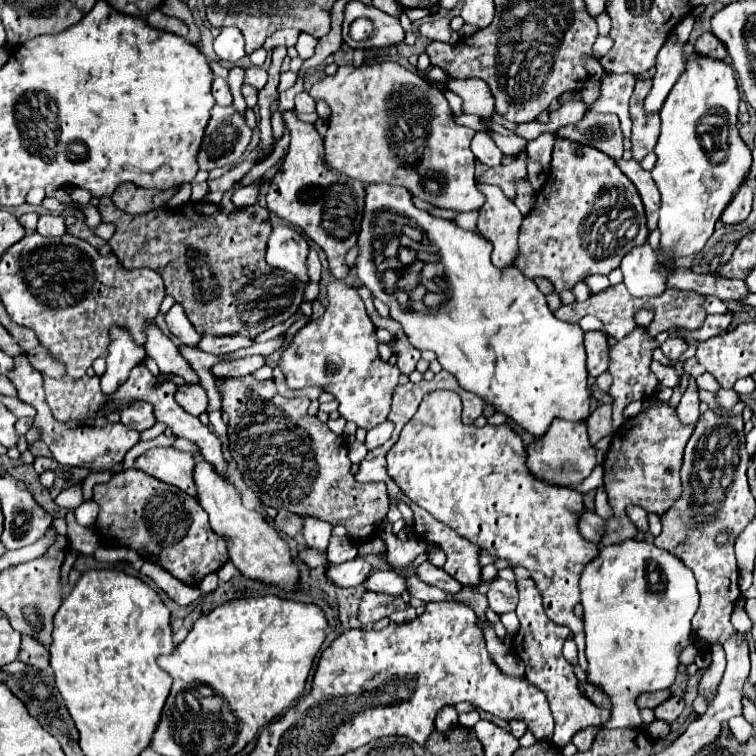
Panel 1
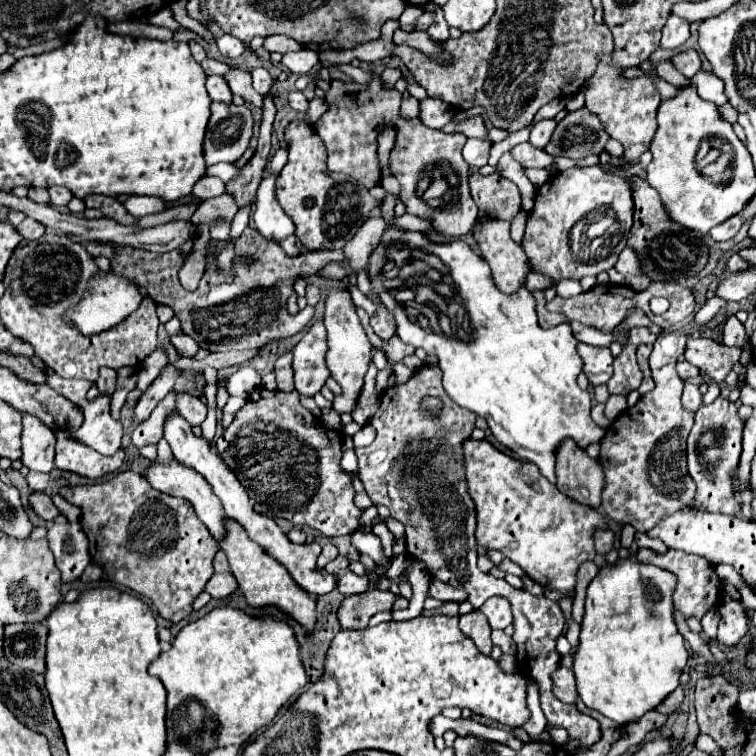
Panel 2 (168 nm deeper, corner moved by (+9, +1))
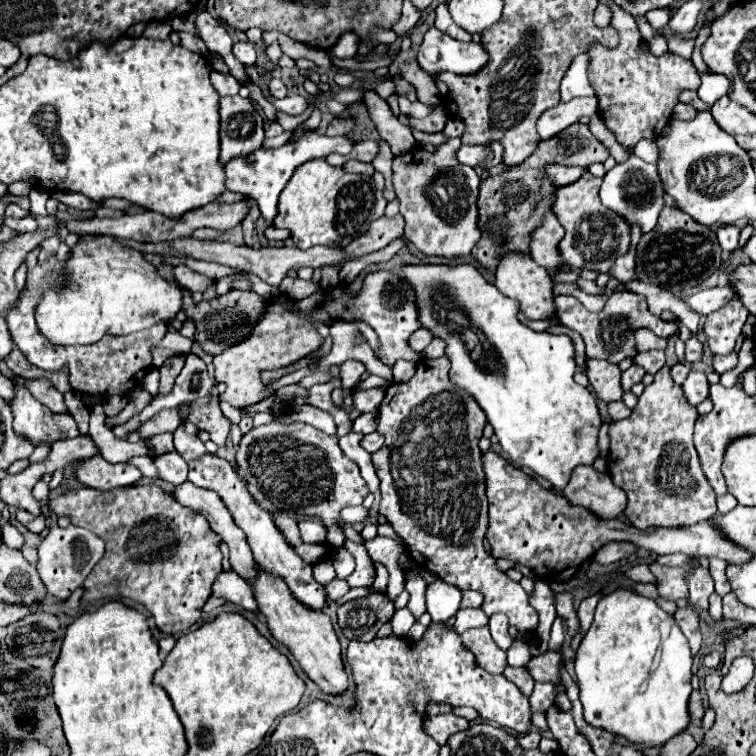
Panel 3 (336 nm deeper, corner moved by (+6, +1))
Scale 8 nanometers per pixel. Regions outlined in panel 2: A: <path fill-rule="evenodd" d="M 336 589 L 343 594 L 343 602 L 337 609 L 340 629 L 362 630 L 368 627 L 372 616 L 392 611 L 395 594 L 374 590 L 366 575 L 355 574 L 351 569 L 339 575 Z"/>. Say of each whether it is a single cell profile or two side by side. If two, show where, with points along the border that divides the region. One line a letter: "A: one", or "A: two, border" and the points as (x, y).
A: two, border (371, 588), (364, 592), (344, 597)

